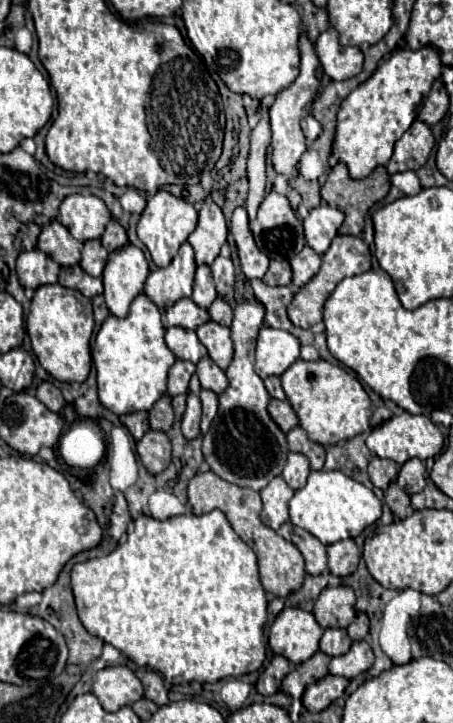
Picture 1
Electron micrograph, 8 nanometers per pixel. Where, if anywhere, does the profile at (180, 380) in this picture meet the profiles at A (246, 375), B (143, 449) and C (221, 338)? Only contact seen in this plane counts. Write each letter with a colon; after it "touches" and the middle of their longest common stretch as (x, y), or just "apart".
A: apart
B: apart
C: apart

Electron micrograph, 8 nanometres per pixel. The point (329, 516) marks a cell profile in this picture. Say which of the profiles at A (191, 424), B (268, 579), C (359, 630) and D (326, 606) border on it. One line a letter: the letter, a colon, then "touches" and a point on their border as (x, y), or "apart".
A: apart
B: apart
C: apart
D: apart

